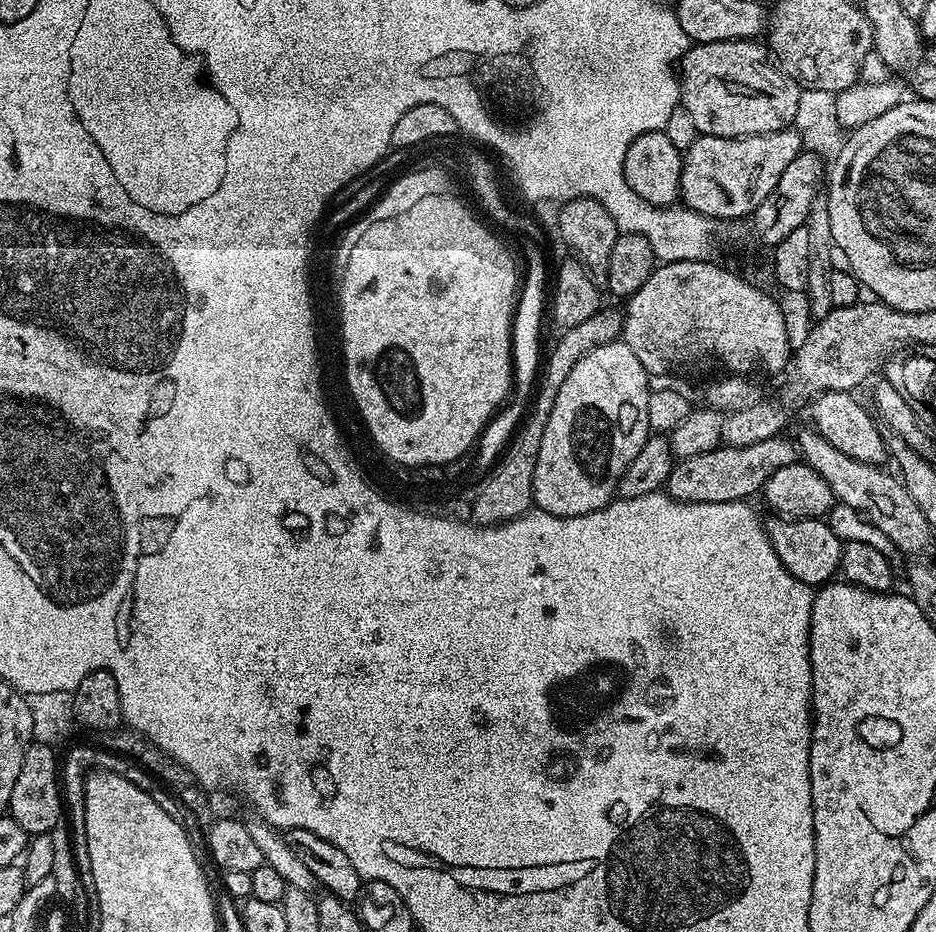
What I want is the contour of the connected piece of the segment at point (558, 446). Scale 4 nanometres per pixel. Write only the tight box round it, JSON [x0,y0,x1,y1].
[534,339,650,516]

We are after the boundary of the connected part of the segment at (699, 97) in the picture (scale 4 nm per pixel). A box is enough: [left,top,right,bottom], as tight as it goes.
[678,40,801,136]

